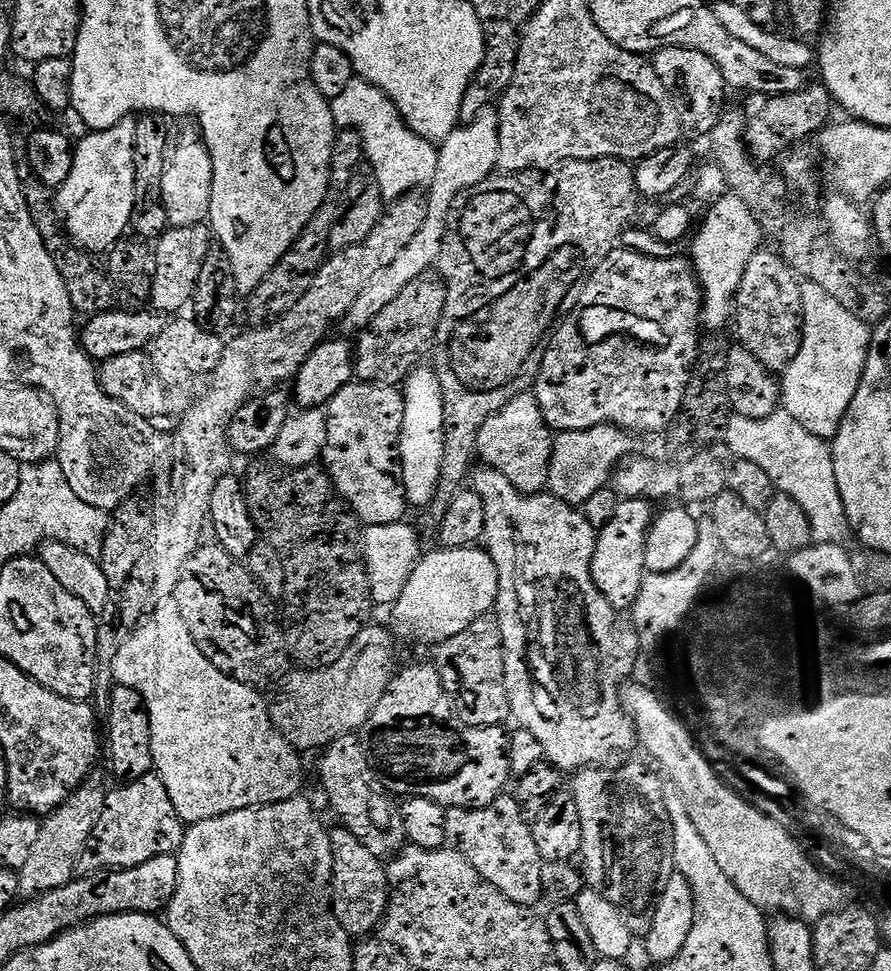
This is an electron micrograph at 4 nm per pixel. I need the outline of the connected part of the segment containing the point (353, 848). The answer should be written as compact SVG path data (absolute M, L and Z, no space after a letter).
M339 827L333 831L331 829L330 832L332 854L330 911L349 937L364 938L381 923L385 915L390 895L390 882L385 876L385 867L382 864L380 866L381 857L375 851L372 853L370 850L372 848L356 833L349 832L347 827Z

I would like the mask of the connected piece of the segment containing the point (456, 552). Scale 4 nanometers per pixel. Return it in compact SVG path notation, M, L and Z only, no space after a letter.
M480 546L461 548L441 547L440 552L432 552L423 557L416 569L409 576L405 589L391 605L392 624L390 631L397 641L405 640L408 644L433 644L454 638L462 634L476 620L485 619L495 609L499 594L499 574L487 551Z

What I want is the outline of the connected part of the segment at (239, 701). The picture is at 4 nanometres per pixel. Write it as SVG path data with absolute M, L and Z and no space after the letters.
M178 618L175 624L171 624L169 628L158 626L158 630L154 633L137 634L133 641L129 641L129 647L124 648L124 653L121 653L118 658L112 659L114 668L110 671L111 678L116 679L115 683L119 687L134 690L144 703L144 710L148 714L146 735L148 735L148 748L152 751L153 766L151 767L165 784L168 800L173 804L175 819L180 822L185 820L185 825L191 826L203 820L213 820L215 816L225 816L231 812L237 812L243 808L259 808L265 804L279 804L281 800L293 799L299 793L296 791L300 788L300 760L298 758L300 756L297 749L291 747L272 724L268 716L269 705L266 703L265 697L263 700L259 696L261 693L255 687L235 681L234 678L228 677L221 670L216 669L203 656L202 650L198 648L190 635L178 632L184 625L184 620Z

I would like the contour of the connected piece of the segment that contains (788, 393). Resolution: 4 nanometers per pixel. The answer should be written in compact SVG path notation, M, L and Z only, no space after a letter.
M803 281L800 285L800 293L803 304L803 344L794 362L782 374L780 402L783 409L792 414L811 434L830 442L840 432L841 424L847 416L847 408L862 384L872 351L872 330L869 325L842 306L840 301L828 295L820 285Z

